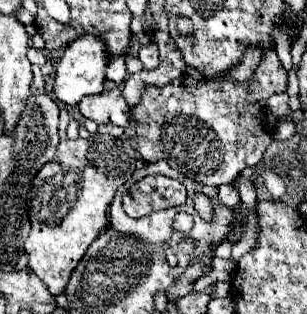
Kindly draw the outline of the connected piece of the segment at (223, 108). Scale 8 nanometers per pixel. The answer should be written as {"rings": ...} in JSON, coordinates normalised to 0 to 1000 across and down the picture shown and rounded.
{"rings":[[[896,166],[863,172],[837,229],[805,261],[759,261],[759,255],[629,255],[616,242],[590,242],[557,255],[544,274],[479,274],[466,287],[459,325],[433,344],[433,382],[446,408],[446,471],[472,516],[544,510],[570,541],[629,567],[674,592],[720,592],[759,580],[785,541],[831,529],[837,503],[857,497],[870,465],[889,439],[870,427],[857,389],[844,382],[844,357],[863,350],[863,325],[876,306],[935,287],[935,229],[922,223]]]}

